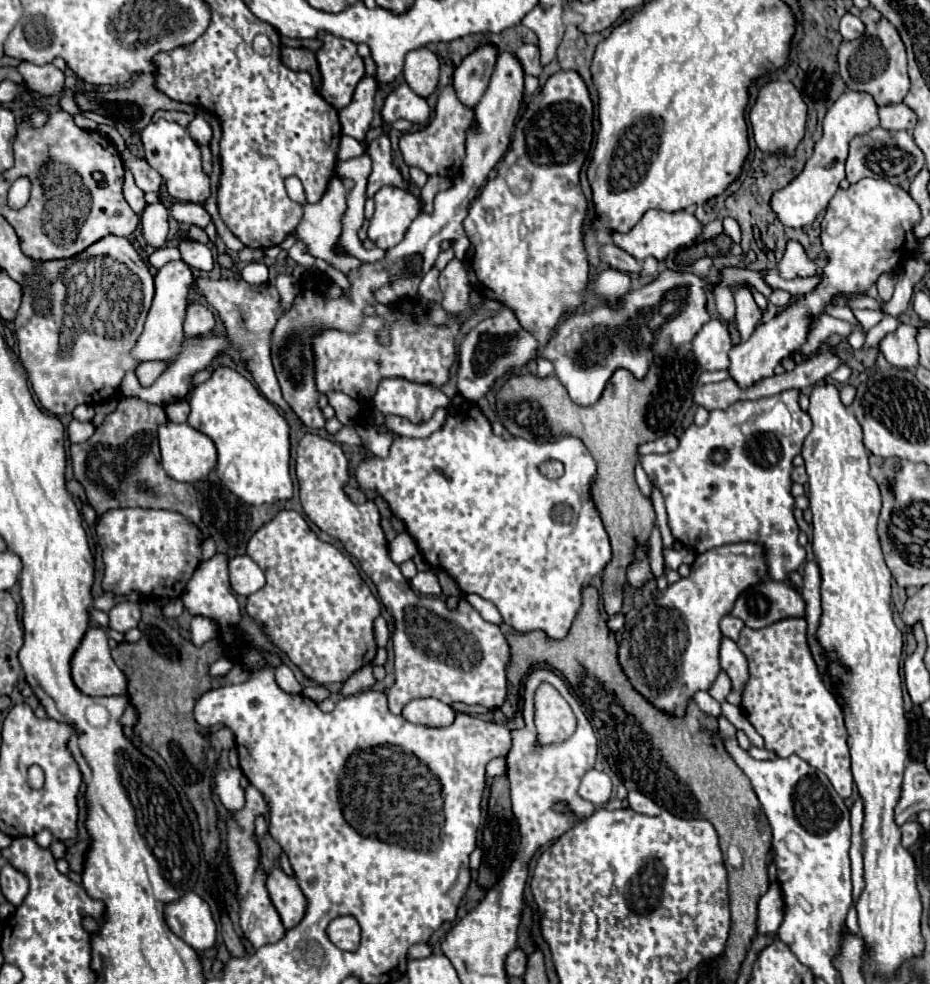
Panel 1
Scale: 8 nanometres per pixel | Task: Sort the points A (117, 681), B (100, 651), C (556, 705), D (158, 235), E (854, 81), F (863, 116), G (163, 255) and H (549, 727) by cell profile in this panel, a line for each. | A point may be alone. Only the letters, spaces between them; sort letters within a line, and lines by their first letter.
A B
C H
D
E
F
G

